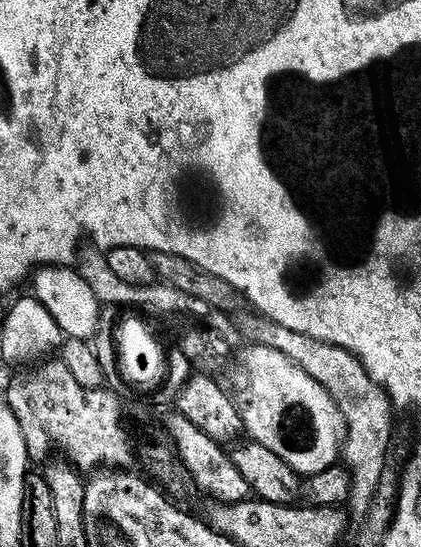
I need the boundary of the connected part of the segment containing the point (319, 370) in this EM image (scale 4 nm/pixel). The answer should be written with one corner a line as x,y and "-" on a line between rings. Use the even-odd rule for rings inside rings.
303,339
301,368
322,384
324,390
335,400
342,411
346,423
346,441
341,450
344,468
350,475
350,499
348,508
351,513
365,514
370,509
377,483
383,473
386,455
389,452
392,437
395,435
395,409
386,392
364,370
364,366
350,352

